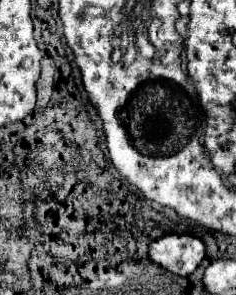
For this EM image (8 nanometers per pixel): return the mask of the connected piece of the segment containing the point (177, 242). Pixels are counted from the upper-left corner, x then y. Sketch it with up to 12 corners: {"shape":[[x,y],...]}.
{"shape":[[169,233],[149,245],[163,269],[187,277],[205,259],[205,243]]}

